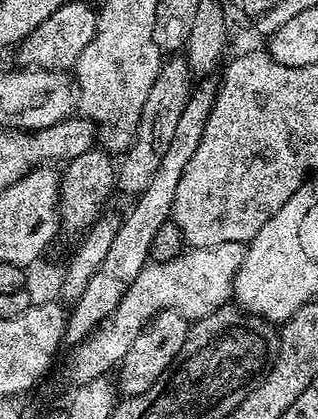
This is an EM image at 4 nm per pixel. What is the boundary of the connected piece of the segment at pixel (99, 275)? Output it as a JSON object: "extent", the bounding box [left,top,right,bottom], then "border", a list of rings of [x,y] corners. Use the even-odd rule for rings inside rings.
{"extent":[64,79,219,347],"border":[[[205,79],[194,88],[187,99],[187,107],[183,107],[183,116],[179,118],[179,124],[175,130],[175,136],[167,147],[166,154],[159,165],[159,171],[151,179],[144,191],[136,198],[133,210],[118,224],[115,239],[111,241],[111,248],[107,251],[106,258],[99,265],[99,271],[91,277],[91,283],[87,283],[87,291],[79,295],[77,301],[72,302],[65,322],[64,344],[76,347],[116,311],[123,295],[135,283],[139,271],[150,260],[149,252],[153,249],[153,240],[160,233],[161,228],[173,216],[173,204],[175,203],[175,187],[179,187],[179,179],[183,179],[183,167],[191,160],[191,155],[199,147],[199,139],[203,139],[203,131],[207,127],[207,119],[211,115],[215,103],[219,85],[216,80]]]}

